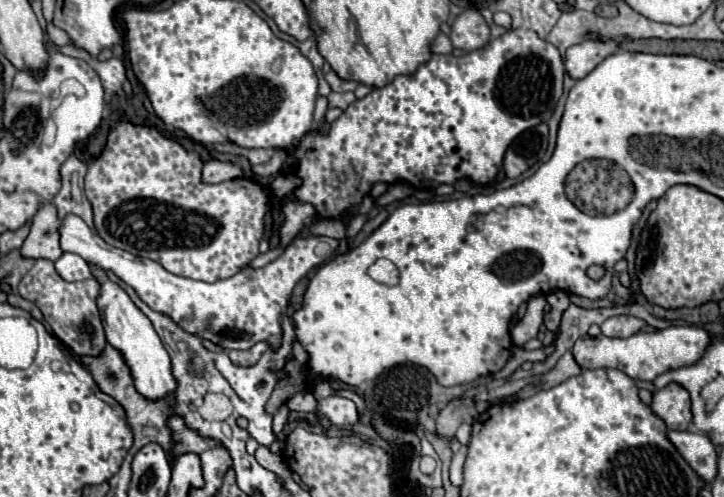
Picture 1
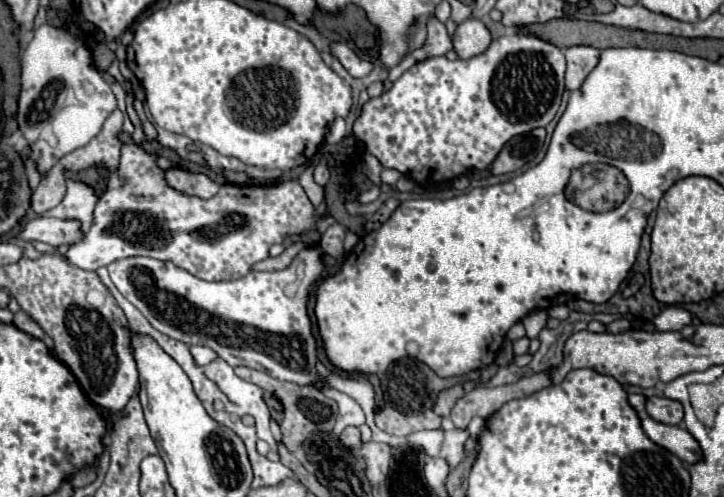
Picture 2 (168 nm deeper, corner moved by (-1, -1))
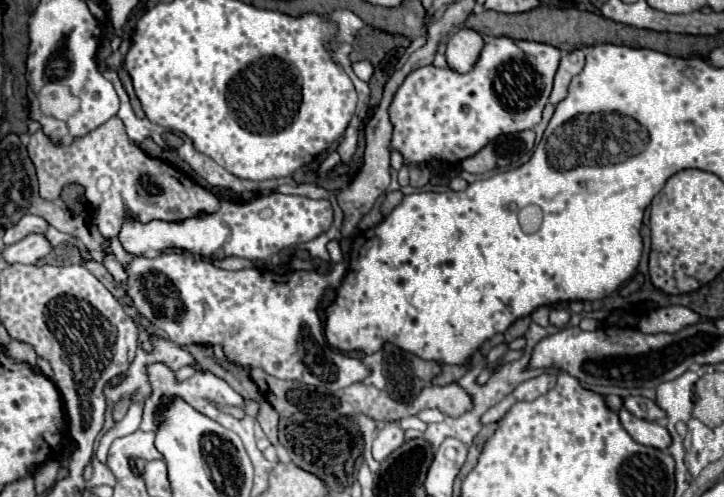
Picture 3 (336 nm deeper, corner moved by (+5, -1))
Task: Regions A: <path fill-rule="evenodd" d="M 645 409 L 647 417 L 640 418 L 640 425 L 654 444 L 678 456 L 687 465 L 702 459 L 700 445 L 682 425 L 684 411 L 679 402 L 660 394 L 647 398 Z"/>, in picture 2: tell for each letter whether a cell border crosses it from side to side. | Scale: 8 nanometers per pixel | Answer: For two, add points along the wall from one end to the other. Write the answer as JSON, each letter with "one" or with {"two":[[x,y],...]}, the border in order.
{"A":{"two":[[647,417],[649,416],[663,423],[681,424]]}}

